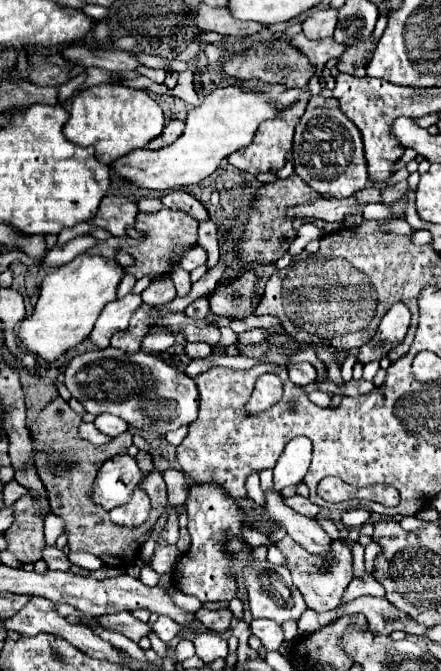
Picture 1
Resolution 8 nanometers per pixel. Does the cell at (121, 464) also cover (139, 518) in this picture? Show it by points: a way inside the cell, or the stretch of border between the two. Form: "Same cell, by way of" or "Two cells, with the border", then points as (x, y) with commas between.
Two cells, with the border (109, 511), (117, 506), (127, 504), (131, 500), (135, 488), (142, 483)

